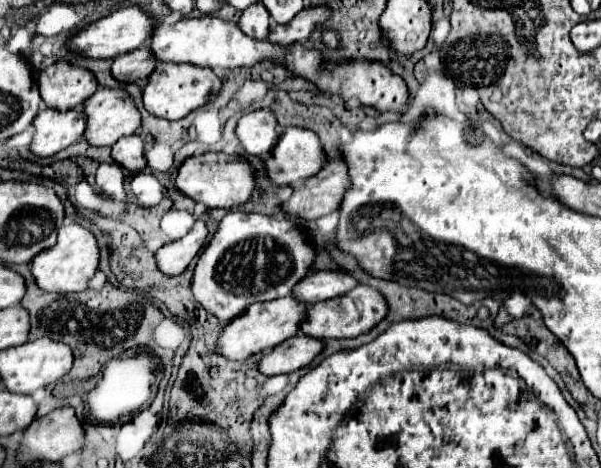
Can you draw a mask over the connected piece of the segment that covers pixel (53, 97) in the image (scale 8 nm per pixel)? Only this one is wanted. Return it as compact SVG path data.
M56 60L40 72L38 88L46 106L68 110L82 106L84 100L98 90L98 80L92 70L80 68L66 60Z

